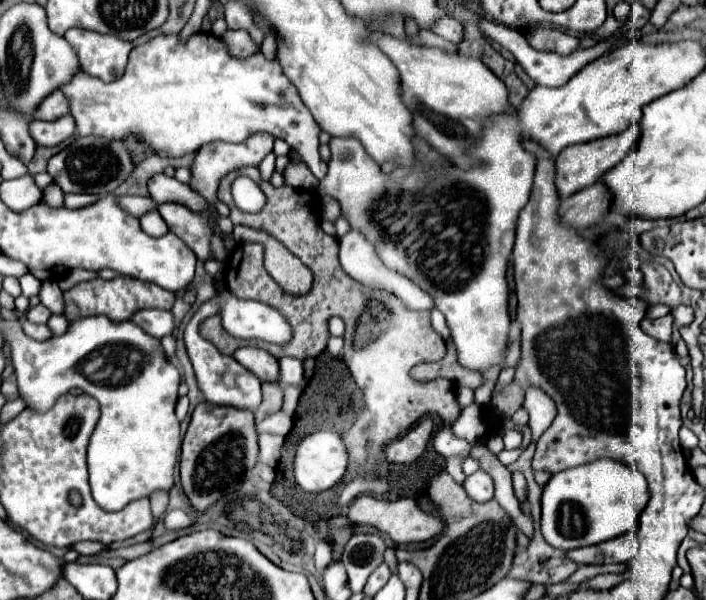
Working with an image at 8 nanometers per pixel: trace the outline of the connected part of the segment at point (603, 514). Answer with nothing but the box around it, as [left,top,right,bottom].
[541,458,647,550]

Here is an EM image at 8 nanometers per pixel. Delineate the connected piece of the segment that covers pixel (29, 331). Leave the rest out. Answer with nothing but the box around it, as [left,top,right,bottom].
[23,320,51,340]

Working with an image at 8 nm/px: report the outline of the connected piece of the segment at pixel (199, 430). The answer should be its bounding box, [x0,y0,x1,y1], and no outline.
[181,404,257,512]

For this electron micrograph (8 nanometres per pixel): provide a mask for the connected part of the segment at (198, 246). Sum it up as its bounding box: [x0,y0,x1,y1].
[157,204,213,262]

